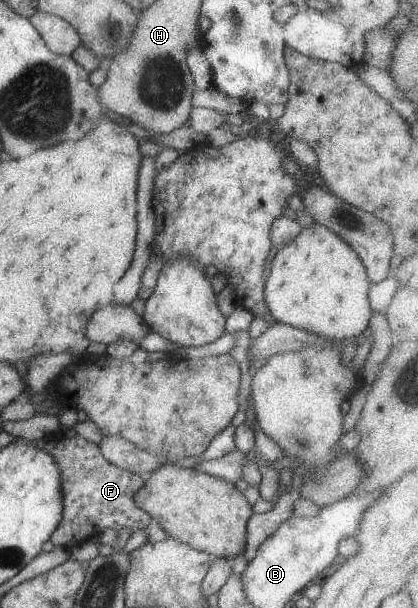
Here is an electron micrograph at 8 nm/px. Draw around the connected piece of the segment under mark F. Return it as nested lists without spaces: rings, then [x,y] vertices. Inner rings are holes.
[[[52,438],[38,440],[34,446],[50,453],[60,468],[62,478],[62,520],[58,528],[50,536],[49,541],[54,547],[74,548],[83,542],[101,534],[104,530],[146,529],[154,521],[136,506],[134,494],[146,484],[146,477],[122,470],[112,465],[100,452],[97,443],[91,443],[85,438]]]

